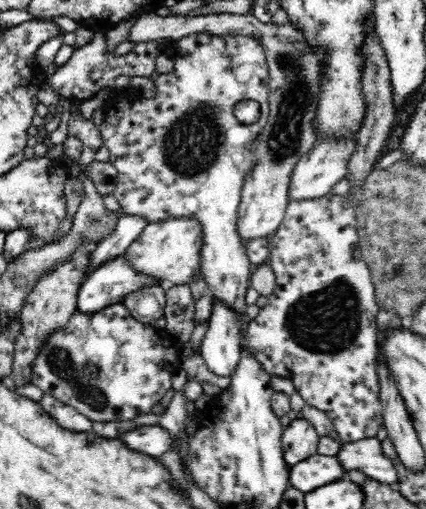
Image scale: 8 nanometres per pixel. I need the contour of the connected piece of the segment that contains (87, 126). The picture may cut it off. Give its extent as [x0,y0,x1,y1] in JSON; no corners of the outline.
[67,111,103,165]

